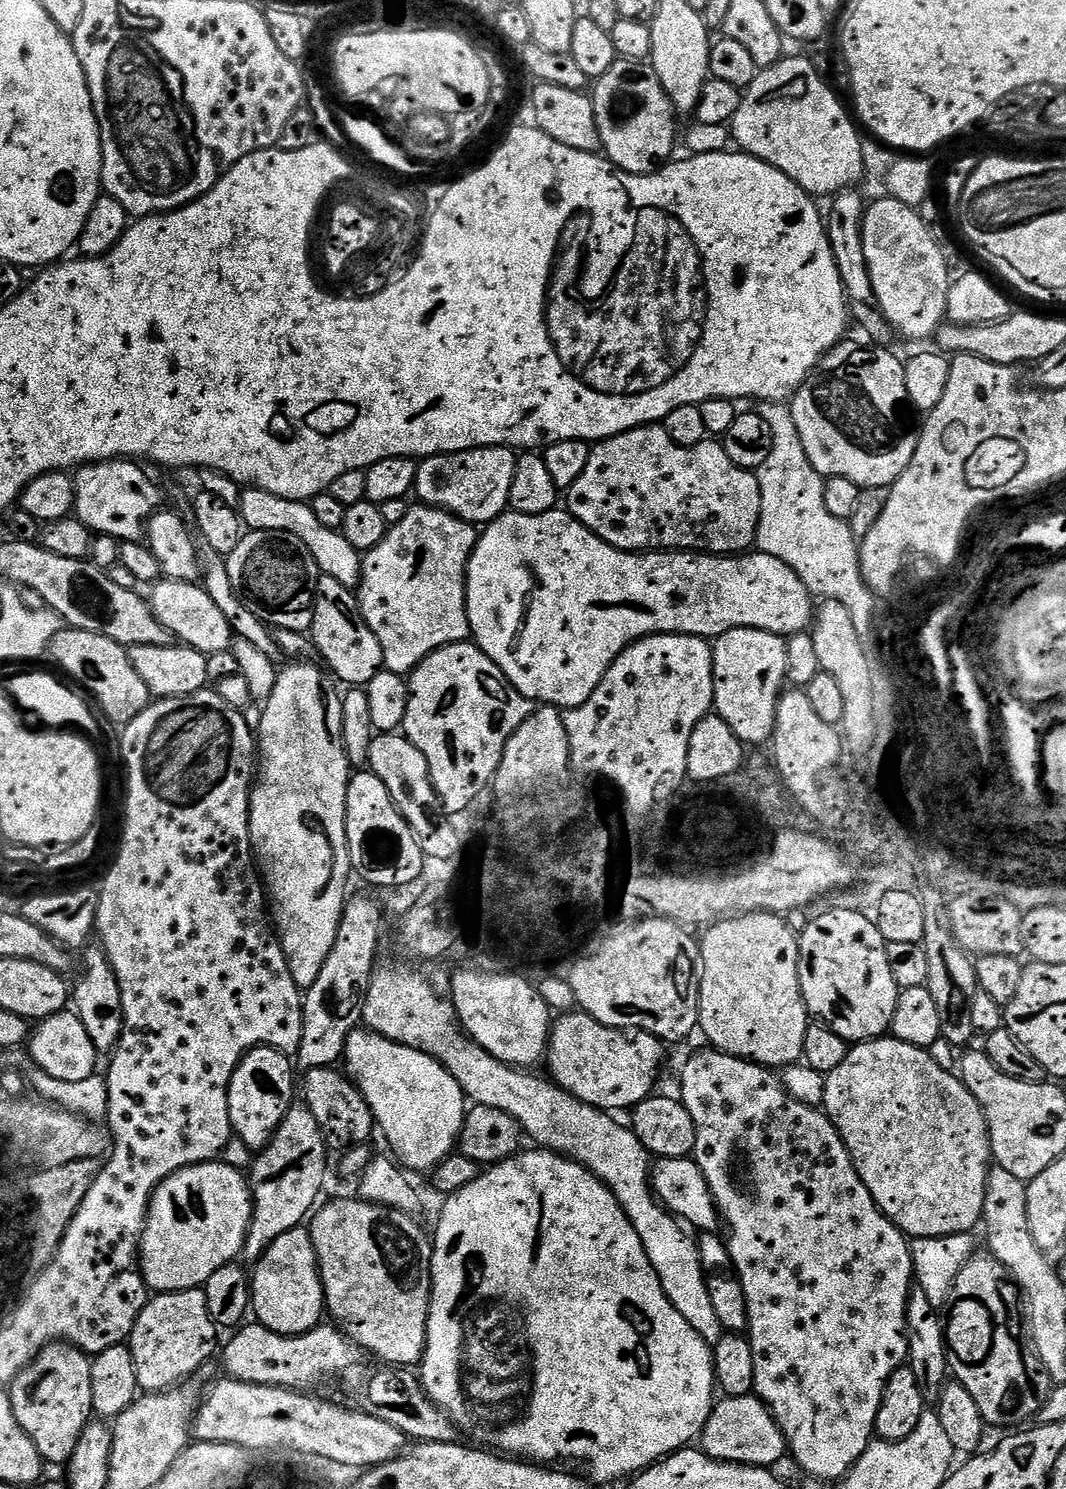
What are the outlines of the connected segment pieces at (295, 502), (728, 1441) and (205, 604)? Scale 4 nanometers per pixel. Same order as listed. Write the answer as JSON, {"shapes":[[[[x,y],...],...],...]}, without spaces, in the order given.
{"shapes":[[[[245,487],[240,493],[240,519],[243,520],[248,532],[289,532],[294,534],[314,554],[314,562],[320,567],[321,573],[342,582],[342,586],[353,590],[359,589],[360,570],[362,567],[361,553],[346,542],[343,532],[330,530],[318,522],[311,503],[300,498],[278,498],[278,494],[270,494],[266,490]]],[[[729,1396],[721,1399],[713,1407],[710,1418],[706,1422],[702,1433],[702,1450],[712,1460],[724,1460],[728,1464],[752,1464],[755,1468],[771,1468],[774,1462],[778,1462],[786,1454],[784,1435],[773,1418],[771,1410],[764,1405],[759,1396]]],[[[164,578],[151,585],[150,592],[152,613],[181,645],[203,652],[207,657],[231,649],[234,633],[230,622],[226,622],[226,614],[218,610],[216,603],[210,599],[210,594],[206,594],[199,583],[187,584]]]]}

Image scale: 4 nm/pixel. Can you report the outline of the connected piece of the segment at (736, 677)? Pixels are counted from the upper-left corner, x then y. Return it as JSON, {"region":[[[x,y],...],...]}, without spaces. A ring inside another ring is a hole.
{"region":[[[735,628],[715,637],[712,644],[712,677],[714,678],[714,694],[712,703],[715,715],[722,717],[726,726],[734,730],[734,734],[745,746],[751,744],[767,745],[776,728],[776,707],[786,688],[786,640],[772,632],[763,632],[757,628]]]}

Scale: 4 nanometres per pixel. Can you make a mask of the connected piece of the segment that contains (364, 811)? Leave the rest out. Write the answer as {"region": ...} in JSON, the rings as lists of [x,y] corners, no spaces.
{"region":[[[360,770],[348,782],[346,838],[352,871],[376,888],[404,888],[424,872],[426,857],[416,831],[396,809],[390,790],[370,770]]]}

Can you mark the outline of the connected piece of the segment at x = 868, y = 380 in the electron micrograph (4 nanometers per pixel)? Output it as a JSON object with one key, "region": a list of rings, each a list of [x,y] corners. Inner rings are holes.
{"region":[[[841,342],[829,350],[816,365],[816,371],[792,397],[790,407],[794,426],[798,426],[798,438],[802,438],[802,450],[806,450],[810,466],[814,466],[820,476],[850,478],[850,482],[860,489],[889,489],[906,466],[910,466],[910,458],[914,458],[914,450],[918,450],[920,441],[918,413],[906,394],[904,360],[888,352],[892,350],[884,346],[859,348],[848,343]]]}

